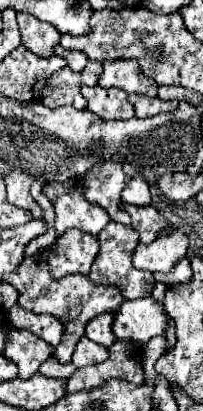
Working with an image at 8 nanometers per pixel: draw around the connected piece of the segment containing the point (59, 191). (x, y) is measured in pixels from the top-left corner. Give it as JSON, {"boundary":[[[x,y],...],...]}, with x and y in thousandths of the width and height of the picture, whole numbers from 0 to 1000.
{"boundary":[[[379,440],[232,445],[212,455],[212,470],[241,479],[241,489],[271,504],[281,572],[310,572],[330,557],[360,557],[360,552],[488,572],[488,562],[547,533],[507,504],[448,499],[409,479],[399,445],[379,445]]]}

